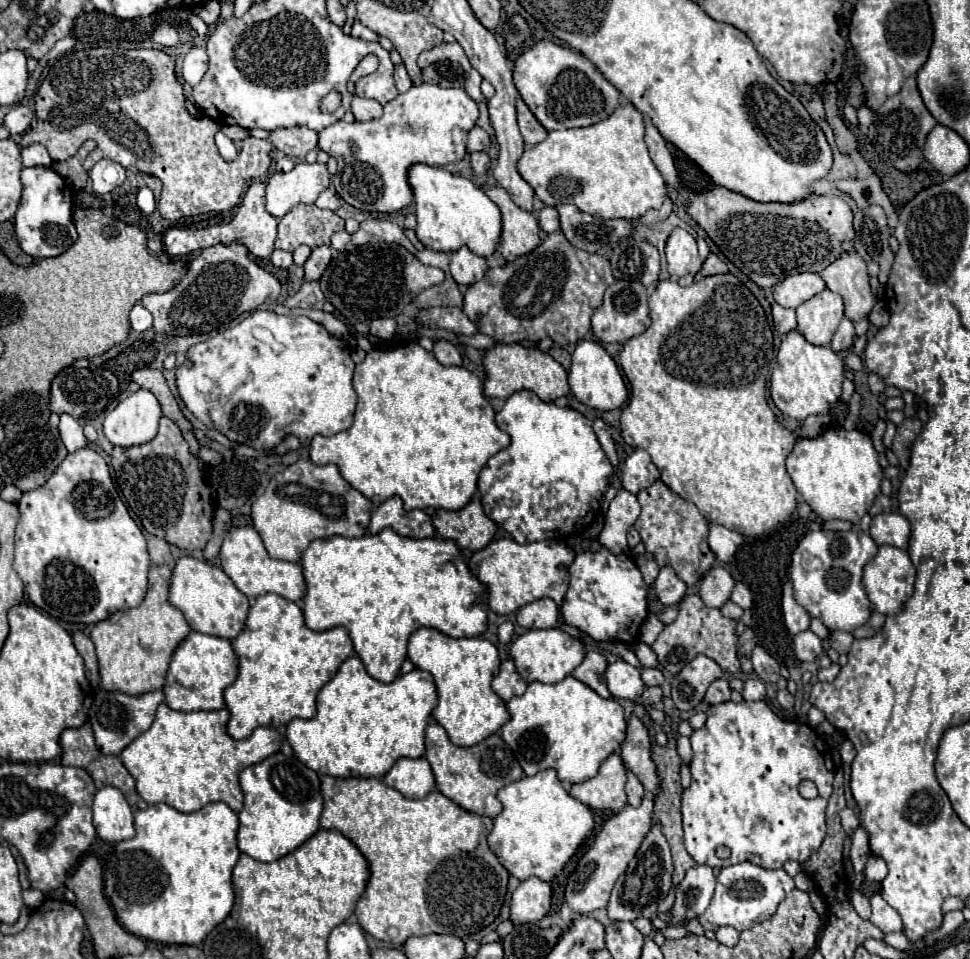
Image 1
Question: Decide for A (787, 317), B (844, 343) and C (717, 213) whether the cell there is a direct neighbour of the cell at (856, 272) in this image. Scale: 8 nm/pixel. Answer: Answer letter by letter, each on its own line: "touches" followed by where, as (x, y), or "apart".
A: apart
B: touches (849, 319)
C: touches (835, 260)

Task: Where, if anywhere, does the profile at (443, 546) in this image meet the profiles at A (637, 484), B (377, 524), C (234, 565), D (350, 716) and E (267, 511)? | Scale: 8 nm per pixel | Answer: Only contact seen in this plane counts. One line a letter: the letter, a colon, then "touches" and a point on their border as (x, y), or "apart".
A: apart
B: touches (401, 534)
C: touches (304, 580)
D: touches (372, 676)
E: touches (330, 536)

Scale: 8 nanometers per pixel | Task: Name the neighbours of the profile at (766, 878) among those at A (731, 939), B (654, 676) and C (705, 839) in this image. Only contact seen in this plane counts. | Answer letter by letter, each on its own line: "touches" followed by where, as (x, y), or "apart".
A: touches (729, 926)
B: apart
C: touches (749, 862)

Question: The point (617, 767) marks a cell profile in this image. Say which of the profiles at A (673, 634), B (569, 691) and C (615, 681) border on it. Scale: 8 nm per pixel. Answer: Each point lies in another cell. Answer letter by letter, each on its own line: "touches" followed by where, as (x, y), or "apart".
A: apart
B: touches (597, 771)
C: apart

